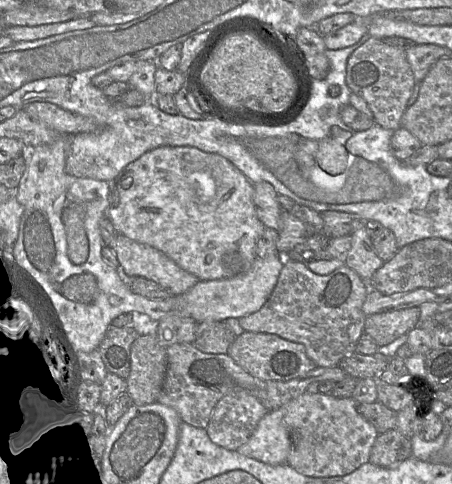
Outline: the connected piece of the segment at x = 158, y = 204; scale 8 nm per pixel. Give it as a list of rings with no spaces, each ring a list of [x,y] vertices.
[[[162,146],[141,155],[138,159],[128,164],[108,183],[109,198],[106,217],[111,221],[117,233],[162,251],[179,267],[195,275],[200,281],[233,278],[238,274],[247,272],[256,259],[256,244],[265,226],[259,220],[254,206],[254,184],[223,156],[215,153],[207,153],[190,146]]]

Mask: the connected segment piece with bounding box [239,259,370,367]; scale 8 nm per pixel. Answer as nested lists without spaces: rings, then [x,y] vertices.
[[[284,259],[284,265],[269,298],[256,312],[239,318],[243,331],[275,334],[286,340],[304,345],[307,356],[317,367],[338,366],[340,360],[356,352],[355,348],[364,333],[366,315],[363,312],[369,285],[346,265],[327,275],[313,273],[307,265]]]

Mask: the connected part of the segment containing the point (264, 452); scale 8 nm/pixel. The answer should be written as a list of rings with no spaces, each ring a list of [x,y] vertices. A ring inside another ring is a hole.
[[[283,408],[269,410],[259,421],[250,439],[237,452],[270,465],[285,464],[291,439],[283,420]]]

